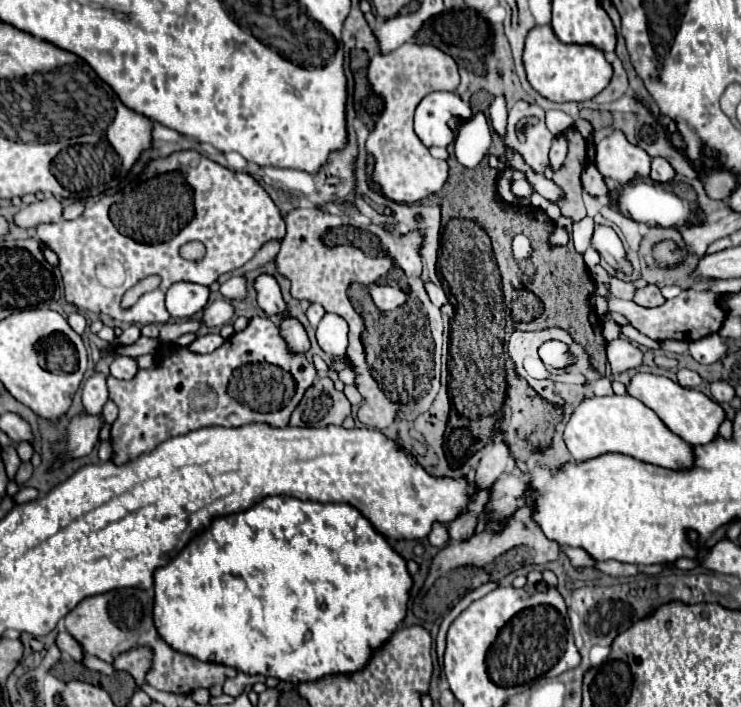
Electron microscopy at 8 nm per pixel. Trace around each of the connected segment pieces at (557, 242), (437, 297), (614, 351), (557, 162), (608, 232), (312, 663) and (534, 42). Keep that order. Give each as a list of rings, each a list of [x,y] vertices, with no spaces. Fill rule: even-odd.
[[[554,226],[552,234],[550,234],[550,246],[554,248],[560,248],[560,246],[566,246],[570,242],[570,234],[566,228],[560,228],[560,226]]]
[[[424,282],[424,288],[426,288],[426,292],[428,292],[428,296],[430,296],[430,300],[432,300],[434,306],[440,308],[442,304],[448,302],[448,298],[446,298],[446,294],[444,294],[444,290],[440,286],[436,286],[432,282]]]
[[[620,338],[614,342],[608,342],[606,356],[610,362],[612,374],[622,374],[630,368],[640,366],[640,362],[642,362],[640,350],[636,346],[632,346],[628,340],[620,340]]]
[[[560,132],[554,142],[552,142],[552,148],[550,148],[550,164],[554,170],[558,170],[566,158],[566,146],[568,146],[568,140],[566,140],[566,134]]]
[[[596,226],[592,246],[608,260],[608,264],[612,264],[614,268],[624,268],[626,272],[630,272],[630,266],[626,264],[626,252],[622,248],[622,242],[612,228]]]
[[[268,496],[264,500],[260,500],[256,506],[252,506],[250,510],[244,510],[244,512],[238,512],[238,514],[230,514],[230,516],[222,516],[222,518],[216,518],[210,528],[202,534],[198,534],[170,564],[162,566],[156,570],[154,574],[154,624],[160,632],[160,636],[178,652],[184,652],[184,654],[190,654],[202,662],[216,662],[216,664],[226,664],[226,666],[232,666],[240,672],[246,672],[246,674],[262,674],[262,676],[276,676],[284,682],[290,682],[290,684],[300,684],[300,682],[314,682],[314,680],[322,680],[322,676],[336,676],[336,674],[344,674],[344,676],[350,676],[350,672],[358,672],[358,668],[366,668],[366,660],[370,660],[370,652],[374,652],[374,648],[378,648],[378,644],[386,644],[386,640],[390,640],[390,636],[398,630],[400,622],[404,620],[406,616],[406,608],[408,608],[408,596],[410,596],[410,588],[412,588],[412,576],[408,574],[408,568],[406,568],[406,560],[388,544],[388,540],[350,504],[320,504],[320,502],[302,502],[298,498],[290,498],[290,496]]]
[[[534,26],[530,30],[524,48],[524,68],[532,88],[552,102],[592,100],[608,86],[612,78],[612,66],[602,50],[596,46],[564,44],[556,38],[550,26]]]

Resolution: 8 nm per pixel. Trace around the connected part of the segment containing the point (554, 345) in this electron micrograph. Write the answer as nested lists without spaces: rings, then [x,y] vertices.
[[[556,340],[540,346],[540,358],[546,366],[552,366],[552,368],[562,368],[568,364],[566,346],[562,342],[556,342]]]

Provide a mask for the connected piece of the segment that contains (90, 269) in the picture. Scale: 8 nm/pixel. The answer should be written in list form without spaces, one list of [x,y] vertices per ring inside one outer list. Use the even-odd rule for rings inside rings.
[[[194,150],[176,152],[168,158],[151,162],[160,174],[186,172],[186,180],[190,180],[190,188],[194,188],[194,220],[190,220],[190,224],[186,224],[186,228],[182,228],[174,240],[166,240],[162,244],[134,244],[130,236],[122,236],[108,216],[108,210],[119,200],[120,192],[105,195],[102,200],[90,204],[76,220],[40,224],[36,230],[38,238],[56,252],[66,300],[78,310],[106,314],[114,320],[140,326],[164,324],[168,322],[168,316],[164,316],[164,294],[172,284],[196,282],[210,286],[220,274],[244,266],[266,242],[282,240],[286,234],[278,208],[252,176],[244,172],[232,172]],[[188,240],[200,240],[206,246],[204,260],[188,262],[176,254],[178,248]],[[152,274],[162,278],[160,286],[140,296],[130,310],[120,310],[124,292]]]

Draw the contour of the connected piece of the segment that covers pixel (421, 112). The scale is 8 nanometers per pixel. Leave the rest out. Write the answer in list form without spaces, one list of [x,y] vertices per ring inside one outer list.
[[[432,92],[416,108],[413,127],[424,146],[448,146],[454,140],[450,118],[470,118],[470,104],[454,92]]]

